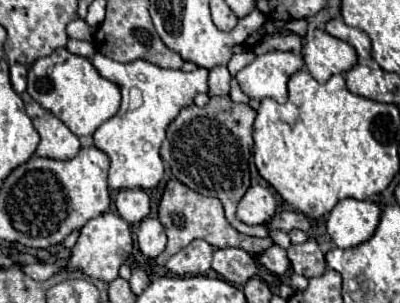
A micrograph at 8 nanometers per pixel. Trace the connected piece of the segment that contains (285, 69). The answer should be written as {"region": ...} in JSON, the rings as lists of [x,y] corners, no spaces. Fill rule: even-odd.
{"region":[[[268,52],[256,56],[252,64],[236,74],[236,80],[246,96],[254,100],[274,98],[282,104],[288,98],[288,78],[300,68],[304,68],[304,60],[294,52]]]}

